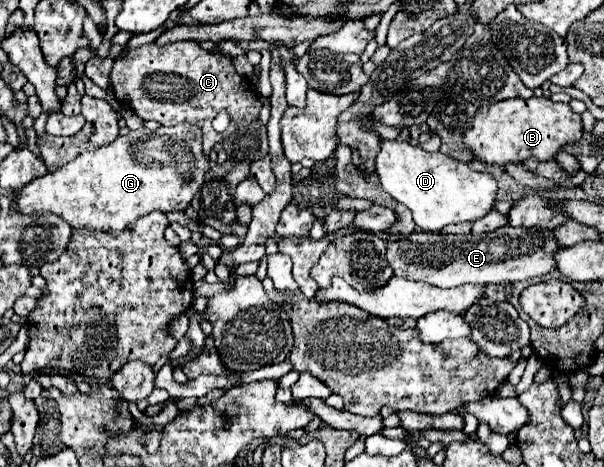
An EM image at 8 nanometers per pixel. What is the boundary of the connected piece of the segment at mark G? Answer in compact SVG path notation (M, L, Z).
M191 124L191 136L179 136L175 132L173 136L143 136L141 132L129 132L127 136L119 136L107 146L99 146L91 152L81 152L75 160L67 162L61 170L49 172L41 178L31 180L31 184L17 190L17 206L23 214L33 214L39 210L53 212L67 220L73 228L99 228L99 230L113 230L121 232L137 220L143 214L149 214L151 210L163 210L163 212L185 212L191 204L195 192L201 188L205 174L209 172L209 158L203 154L201 140L203 136L197 134L199 128Z

